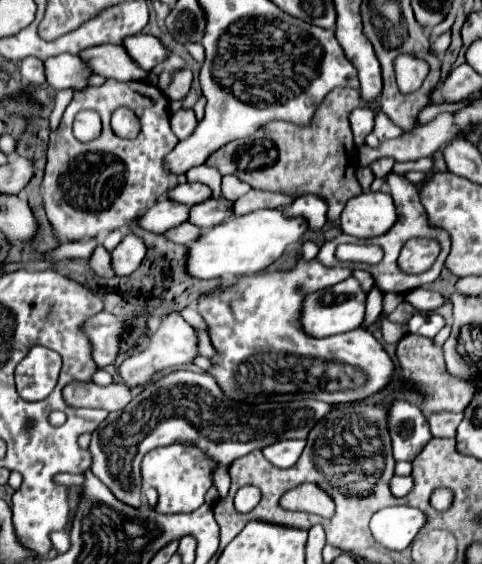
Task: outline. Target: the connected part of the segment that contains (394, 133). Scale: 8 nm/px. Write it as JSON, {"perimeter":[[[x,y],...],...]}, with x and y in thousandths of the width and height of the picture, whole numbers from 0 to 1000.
{"perimeter":[[[782,199],[778,202],[778,227],[774,227],[774,234],[759,243],[759,255],[766,255],[772,262],[782,262],[797,248],[807,248],[807,245],[828,245],[836,238],[836,230],[824,223],[824,220],[815,220],[811,213],[807,213],[807,206],[799,202],[799,199]]]}

